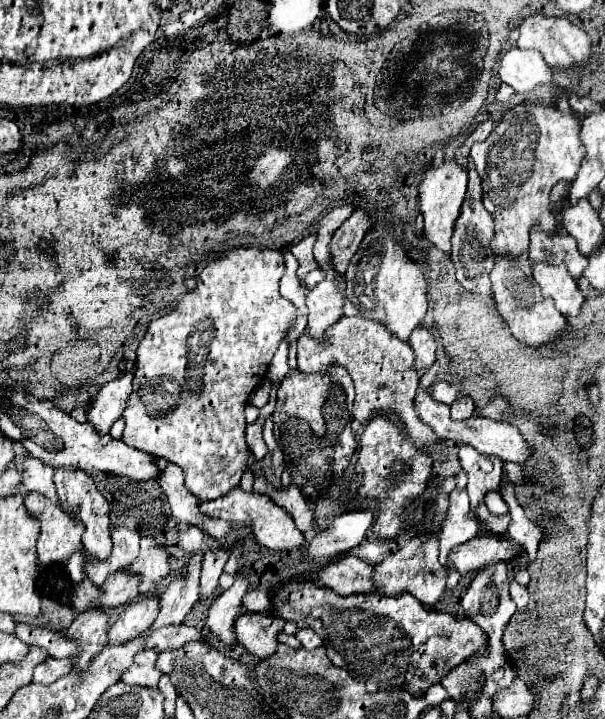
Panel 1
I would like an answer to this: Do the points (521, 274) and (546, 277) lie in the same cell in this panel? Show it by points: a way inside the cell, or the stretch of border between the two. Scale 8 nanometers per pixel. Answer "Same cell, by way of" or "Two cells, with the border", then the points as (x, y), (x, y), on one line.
Two cells, with the border (534, 262), (532, 274), (535, 281), (537, 281), (545, 297), (550, 297), (550, 300), (554, 301), (557, 311), (565, 316)

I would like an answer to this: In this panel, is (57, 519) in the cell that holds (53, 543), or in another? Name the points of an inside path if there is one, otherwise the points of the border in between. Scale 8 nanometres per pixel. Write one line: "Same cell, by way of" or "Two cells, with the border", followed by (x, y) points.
Same cell, by way of (58, 531)

